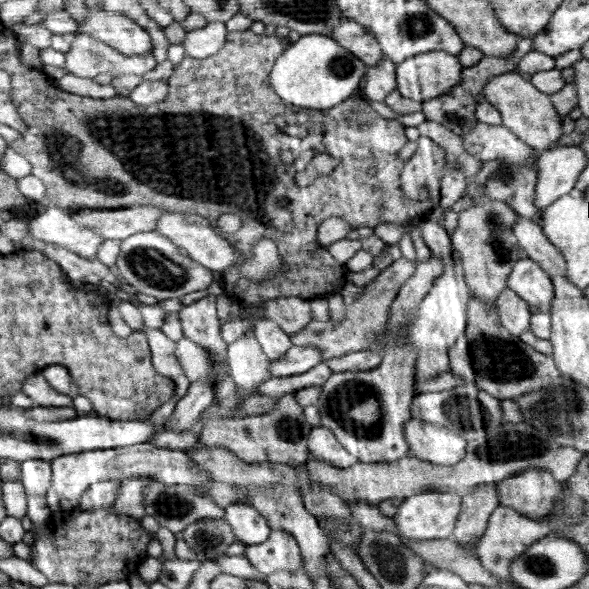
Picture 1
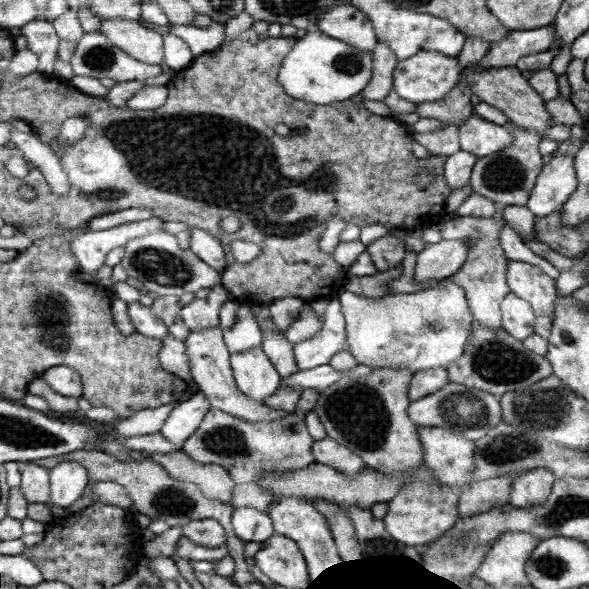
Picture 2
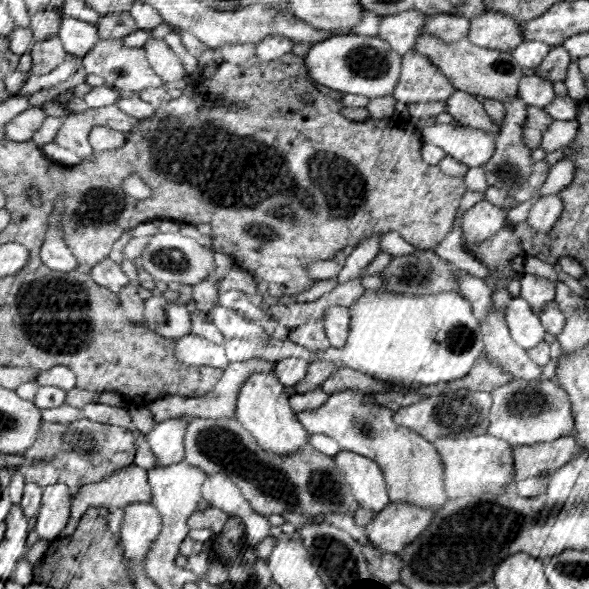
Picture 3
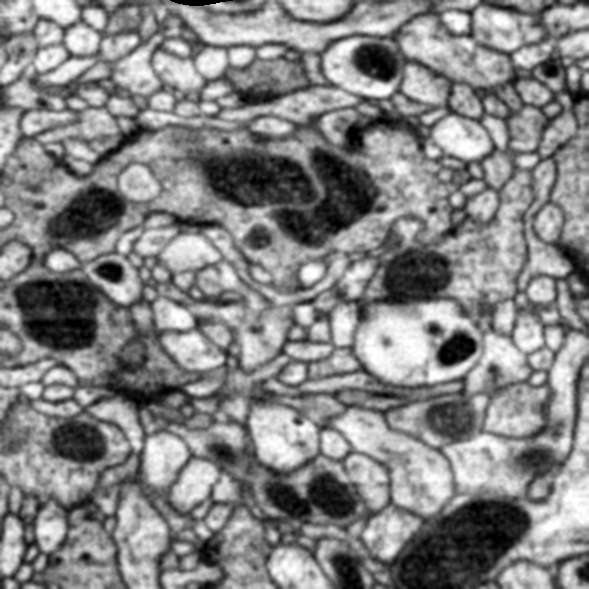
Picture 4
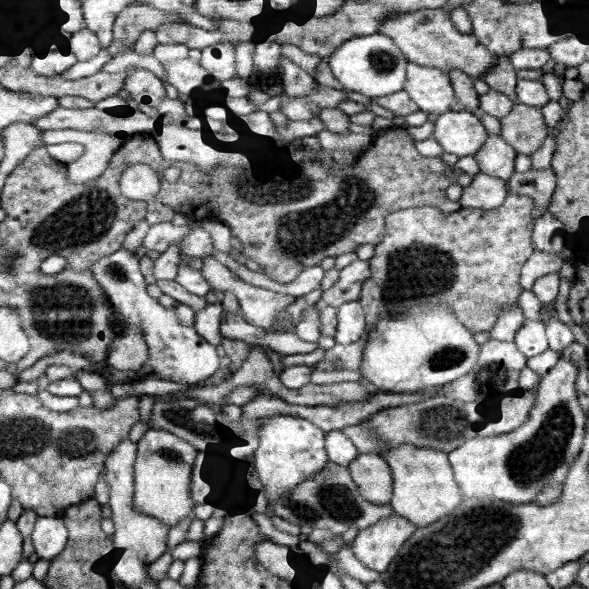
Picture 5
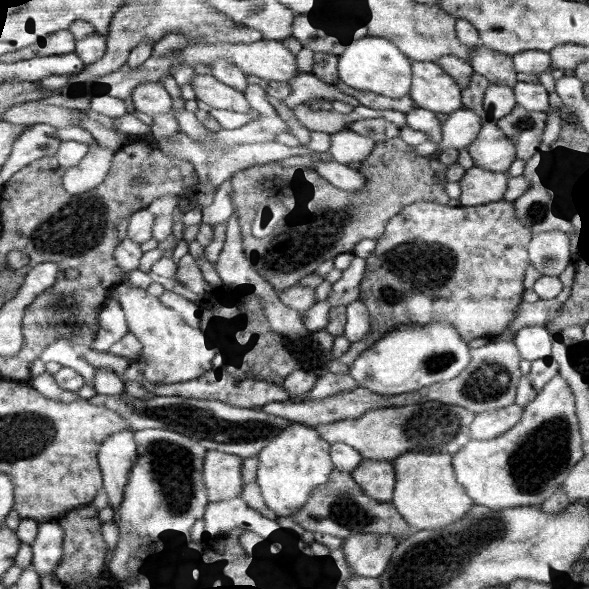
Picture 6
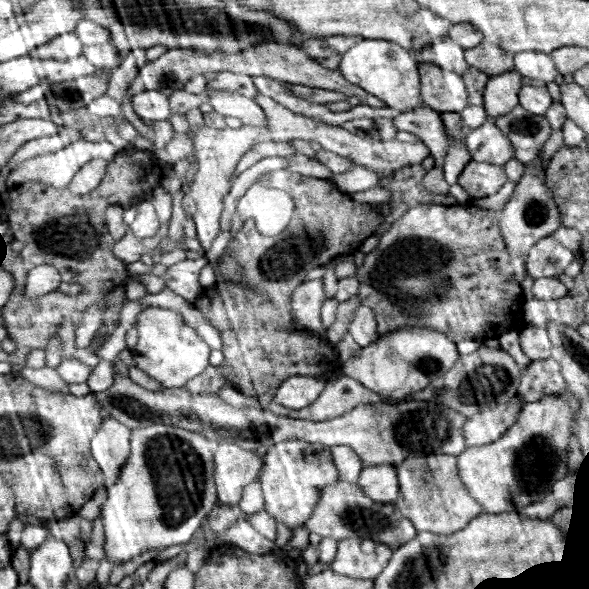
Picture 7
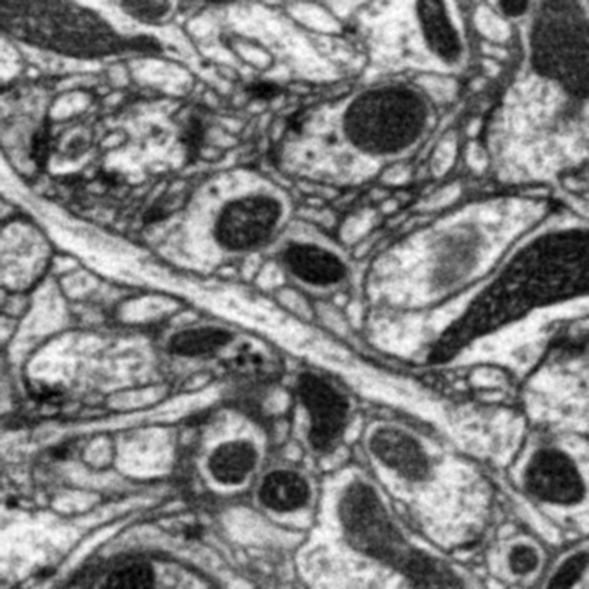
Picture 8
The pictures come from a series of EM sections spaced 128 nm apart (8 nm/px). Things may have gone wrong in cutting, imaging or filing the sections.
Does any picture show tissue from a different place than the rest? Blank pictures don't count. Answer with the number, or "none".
8

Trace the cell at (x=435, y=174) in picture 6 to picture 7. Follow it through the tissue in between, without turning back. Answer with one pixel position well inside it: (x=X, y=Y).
(x=255, y=315)

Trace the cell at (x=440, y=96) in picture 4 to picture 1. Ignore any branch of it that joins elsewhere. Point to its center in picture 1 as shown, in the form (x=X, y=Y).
(x=427, y=76)

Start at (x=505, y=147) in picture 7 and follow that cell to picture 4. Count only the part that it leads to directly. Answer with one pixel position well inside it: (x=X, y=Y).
(x=498, y=167)

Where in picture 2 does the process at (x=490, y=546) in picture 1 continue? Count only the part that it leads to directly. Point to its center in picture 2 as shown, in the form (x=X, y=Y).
(x=504, y=569)

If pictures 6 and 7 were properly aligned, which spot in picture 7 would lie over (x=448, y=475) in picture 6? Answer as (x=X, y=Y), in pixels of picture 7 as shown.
(x=448, y=475)

